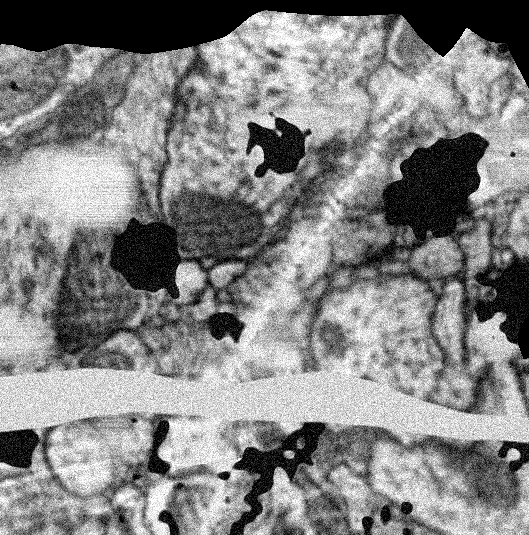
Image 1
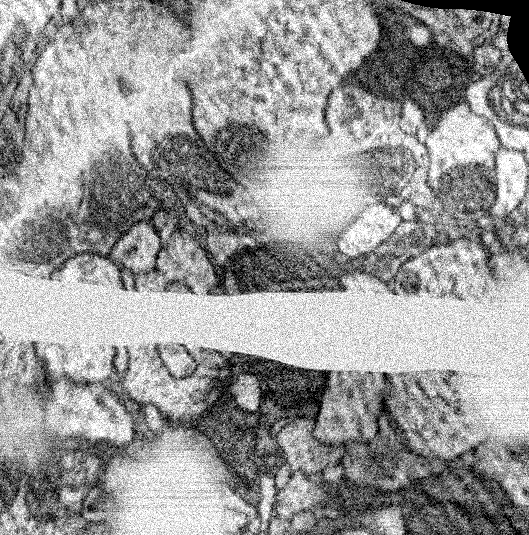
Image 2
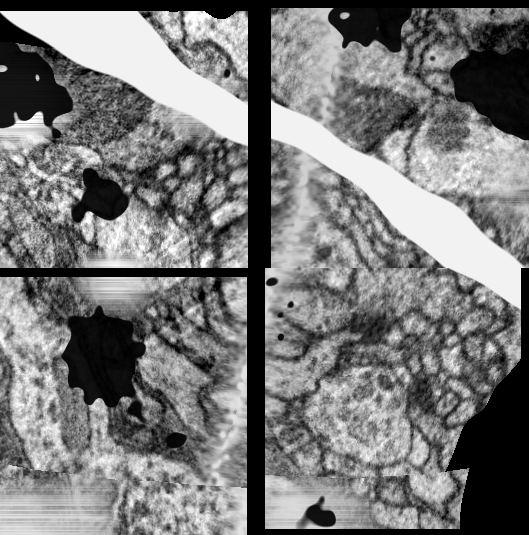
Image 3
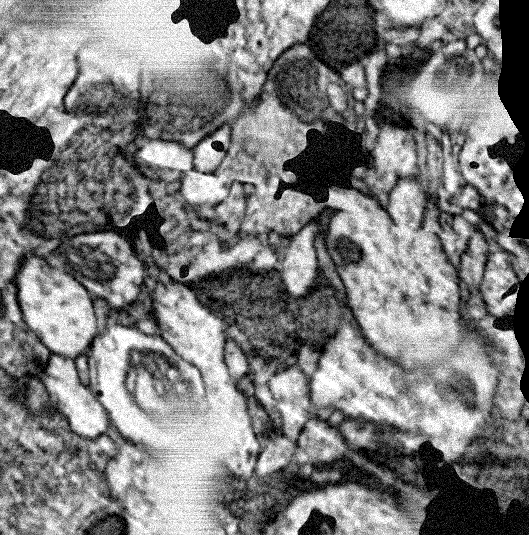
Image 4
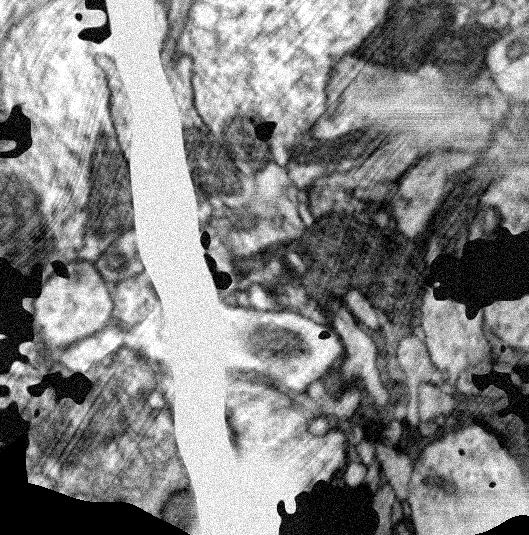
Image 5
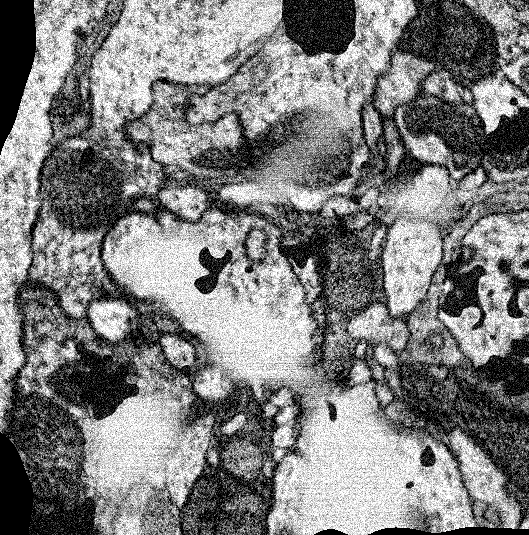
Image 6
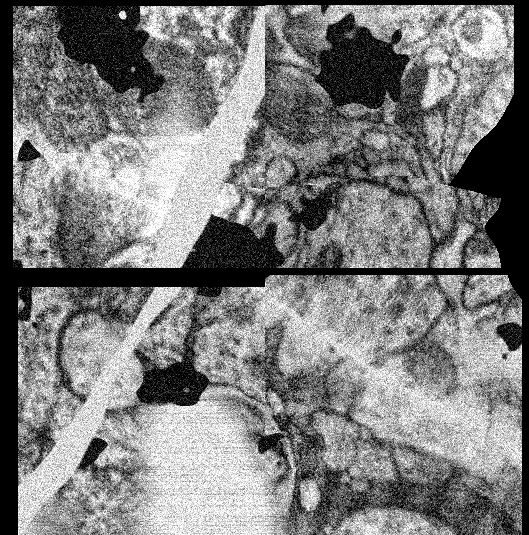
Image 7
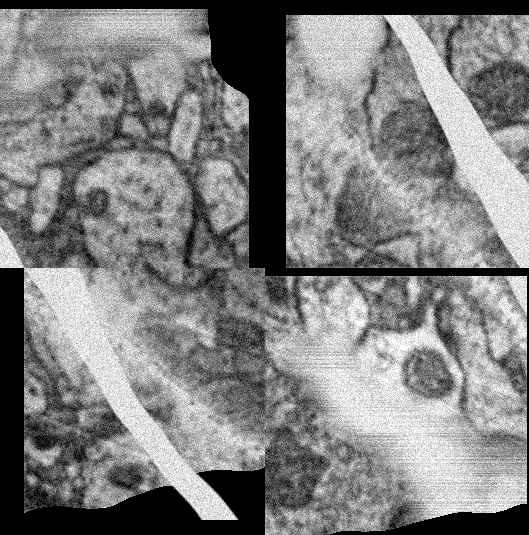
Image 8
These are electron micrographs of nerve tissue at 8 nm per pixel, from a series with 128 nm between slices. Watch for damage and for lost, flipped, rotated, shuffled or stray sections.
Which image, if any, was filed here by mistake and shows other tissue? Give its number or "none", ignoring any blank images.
3

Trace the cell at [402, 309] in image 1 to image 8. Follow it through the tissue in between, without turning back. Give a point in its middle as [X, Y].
[136, 209]

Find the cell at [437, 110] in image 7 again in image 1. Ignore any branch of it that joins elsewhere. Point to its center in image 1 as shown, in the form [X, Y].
[476, 242]

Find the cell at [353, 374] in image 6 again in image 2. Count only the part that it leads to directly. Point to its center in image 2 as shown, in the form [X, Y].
[306, 457]

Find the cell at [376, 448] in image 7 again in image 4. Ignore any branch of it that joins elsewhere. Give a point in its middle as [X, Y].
[315, 443]

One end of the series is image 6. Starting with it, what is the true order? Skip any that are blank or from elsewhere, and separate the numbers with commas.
6, 2, 5, 8, 4, 1, 7

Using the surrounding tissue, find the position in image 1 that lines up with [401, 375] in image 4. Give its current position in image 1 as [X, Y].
[443, 478]

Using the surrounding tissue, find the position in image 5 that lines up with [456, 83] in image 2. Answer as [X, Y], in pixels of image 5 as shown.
[467, 45]

